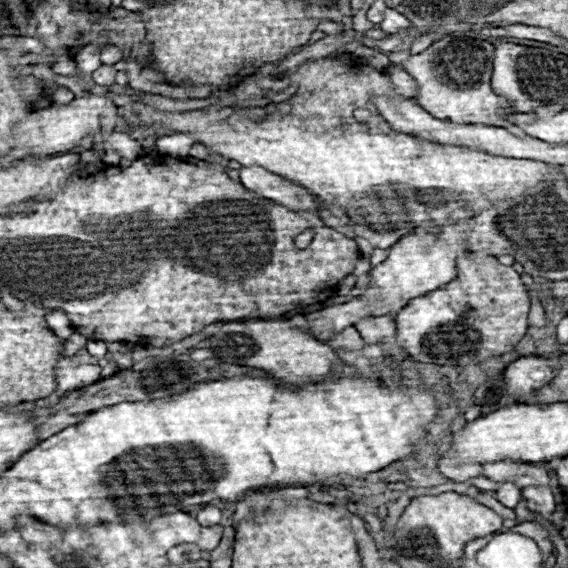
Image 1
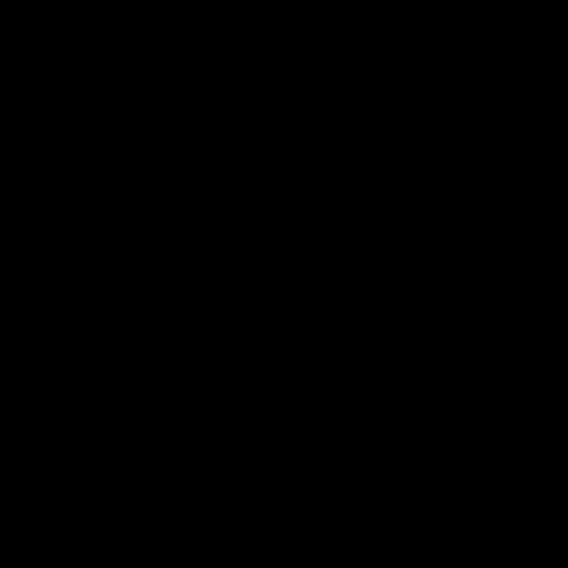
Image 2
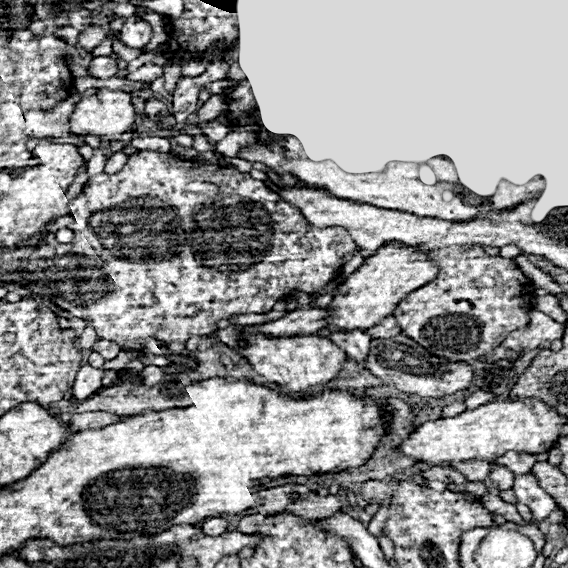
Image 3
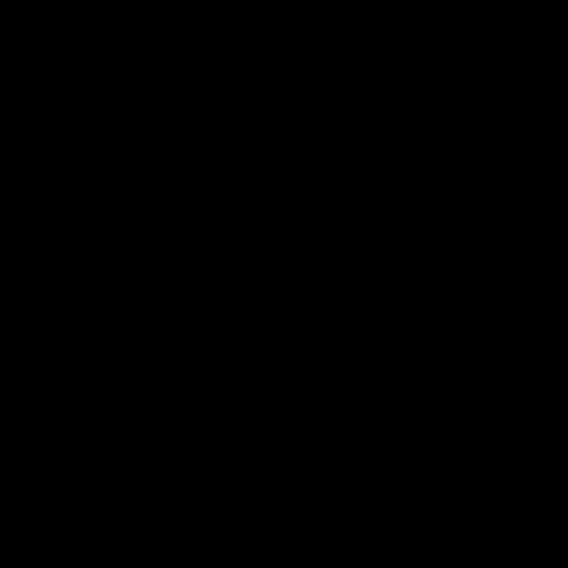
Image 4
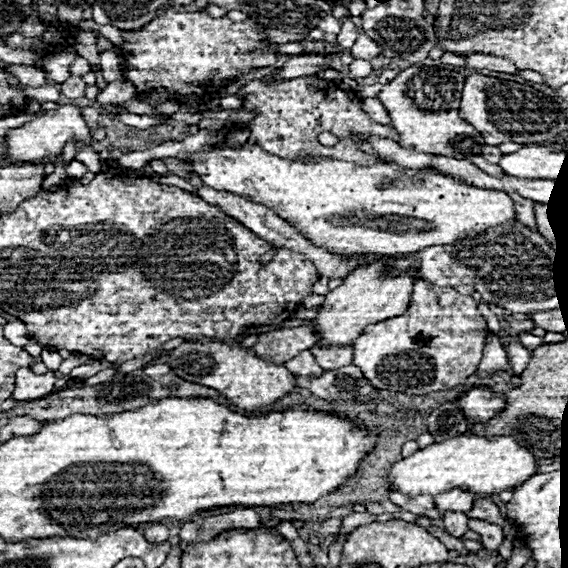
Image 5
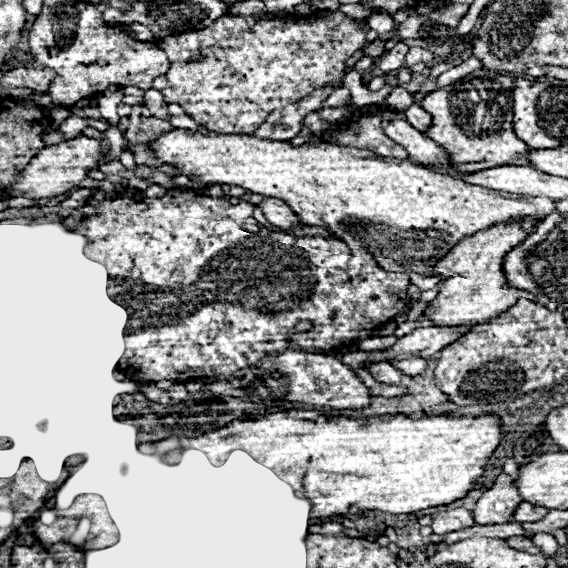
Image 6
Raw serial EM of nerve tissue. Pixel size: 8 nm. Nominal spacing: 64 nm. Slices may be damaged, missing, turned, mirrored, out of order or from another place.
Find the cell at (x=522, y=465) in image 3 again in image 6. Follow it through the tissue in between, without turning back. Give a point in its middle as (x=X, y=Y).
(x=525, y=513)

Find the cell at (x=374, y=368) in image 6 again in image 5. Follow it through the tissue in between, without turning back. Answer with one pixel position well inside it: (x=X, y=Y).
(x=305, y=365)

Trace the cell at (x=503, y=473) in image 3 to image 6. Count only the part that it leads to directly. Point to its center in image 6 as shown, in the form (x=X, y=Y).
(x=548, y=545)

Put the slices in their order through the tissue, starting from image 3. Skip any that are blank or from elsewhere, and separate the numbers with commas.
3, 5, 1, 6

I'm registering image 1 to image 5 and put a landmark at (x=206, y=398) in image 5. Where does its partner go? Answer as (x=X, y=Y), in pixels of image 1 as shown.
(x=253, y=380)

